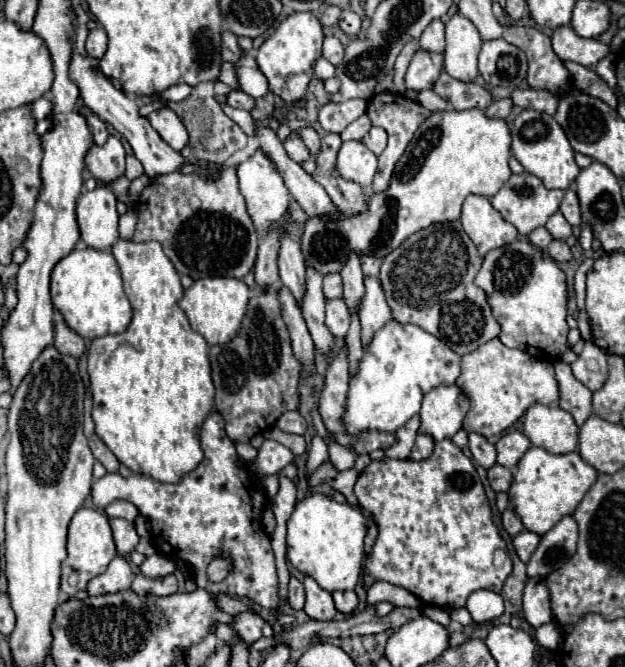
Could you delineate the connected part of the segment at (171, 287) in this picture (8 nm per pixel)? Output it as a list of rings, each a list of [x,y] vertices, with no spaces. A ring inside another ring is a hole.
[[[120,238],[112,244],[112,254],[122,270],[124,290],[132,306],[132,322],[126,332],[100,336],[92,340],[88,348],[88,376],[94,398],[92,418],[96,422],[96,434],[132,472],[152,476],[158,482],[178,482],[186,472],[194,470],[204,456],[198,432],[214,404],[208,344],[190,328],[184,310],[178,306],[184,288],[174,264],[162,252],[158,242]]]

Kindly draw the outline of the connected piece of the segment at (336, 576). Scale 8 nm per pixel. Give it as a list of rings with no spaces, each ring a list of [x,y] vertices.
[[[322,494],[308,496],[296,504],[288,520],[288,560],[328,592],[354,590],[362,572],[366,530],[366,518],[348,504],[338,504]]]

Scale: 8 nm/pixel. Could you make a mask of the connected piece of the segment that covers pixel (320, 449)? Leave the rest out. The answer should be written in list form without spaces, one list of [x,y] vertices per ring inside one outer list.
[[[318,434],[312,436],[312,444],[308,448],[308,460],[306,460],[306,470],[304,470],[304,476],[310,478],[310,474],[314,470],[318,470],[324,462],[328,460],[328,446],[324,442],[324,438],[320,438]]]

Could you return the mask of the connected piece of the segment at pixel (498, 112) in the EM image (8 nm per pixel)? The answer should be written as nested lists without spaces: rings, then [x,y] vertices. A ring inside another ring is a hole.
[[[502,98],[502,100],[496,100],[492,106],[488,106],[486,114],[490,118],[508,118],[512,110],[514,110],[514,102],[510,98]]]

